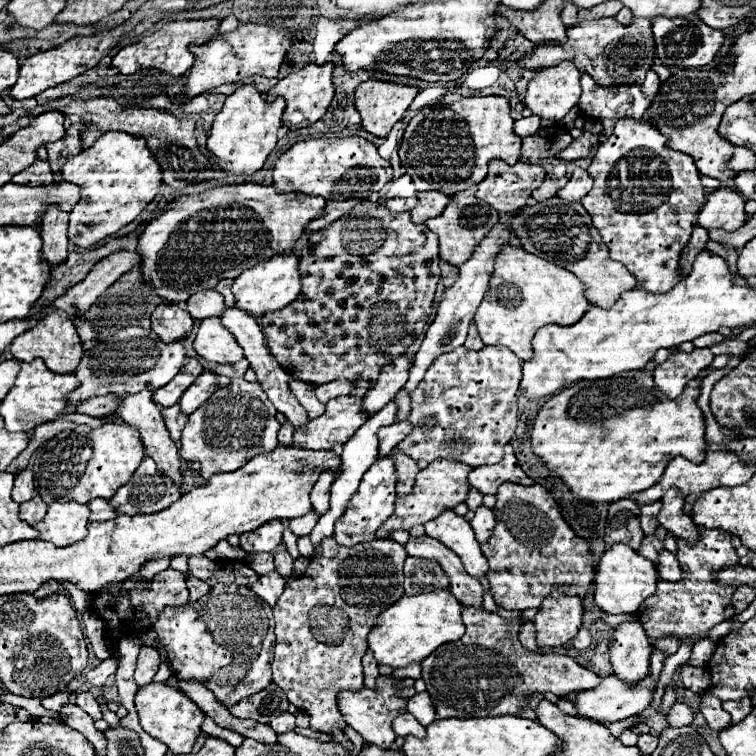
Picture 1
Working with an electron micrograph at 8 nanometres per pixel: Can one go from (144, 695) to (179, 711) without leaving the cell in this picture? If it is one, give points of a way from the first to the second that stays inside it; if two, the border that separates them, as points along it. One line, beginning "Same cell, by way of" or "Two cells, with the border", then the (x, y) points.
Same cell, by way of (166, 719)

